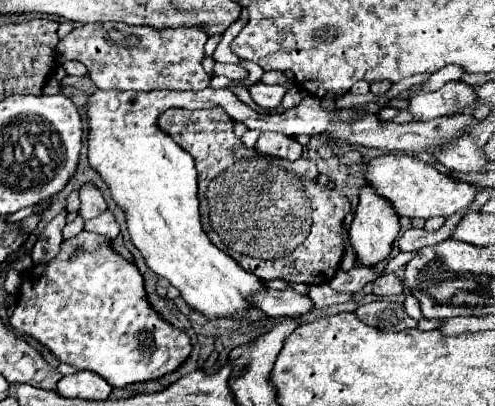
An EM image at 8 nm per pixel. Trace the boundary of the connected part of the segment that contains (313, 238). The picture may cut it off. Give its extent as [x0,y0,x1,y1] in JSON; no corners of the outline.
[233,158,349,286]

